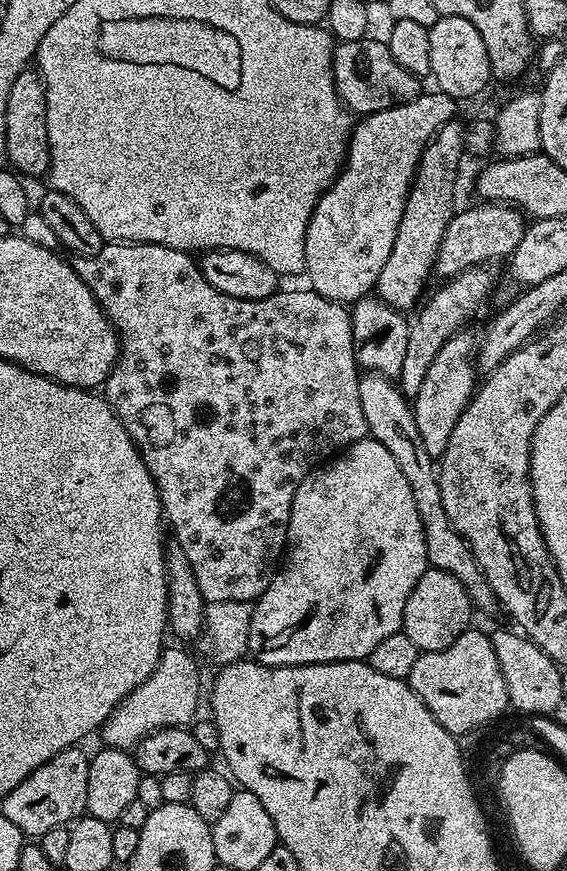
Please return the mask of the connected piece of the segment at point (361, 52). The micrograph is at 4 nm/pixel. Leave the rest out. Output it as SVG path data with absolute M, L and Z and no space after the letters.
M365 38L354 42L339 41L332 50L332 73L340 103L353 114L381 112L416 99L422 91L421 77L415 76L406 66L394 62L383 39Z

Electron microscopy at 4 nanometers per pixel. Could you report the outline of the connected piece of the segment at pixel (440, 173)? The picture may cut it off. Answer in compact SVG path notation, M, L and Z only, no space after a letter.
M463 123L444 124L425 143L428 145L423 145L412 187L404 200L402 222L398 222L398 234L394 234L394 247L390 250L390 258L386 258L386 266L382 266L378 274L374 289L380 303L390 308L415 309L425 295L428 275L433 275L444 231L454 215L452 203L456 200L456 171L460 168L460 159L466 156L464 131Z

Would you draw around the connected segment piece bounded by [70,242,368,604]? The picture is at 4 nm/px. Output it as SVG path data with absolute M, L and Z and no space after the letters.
M108 242L93 256L72 256L72 268L90 286L101 310L108 316L120 340L120 356L112 367L112 373L102 385L108 405L116 412L122 426L136 444L144 465L150 470L152 481L160 495L164 520L172 527L171 535L182 546L182 554L190 561L198 590L202 590L208 604L247 600L255 602L270 586L278 567L278 561L286 548L290 506L294 494L309 472L321 462L335 457L348 445L368 436L366 414L362 414L362 402L358 402L358 371L354 342L352 341L352 313L345 305L322 298L311 290L284 292L277 290L270 298L243 300L230 298L222 290L214 290L202 274L199 263L189 253L161 244L134 244L131 242Z

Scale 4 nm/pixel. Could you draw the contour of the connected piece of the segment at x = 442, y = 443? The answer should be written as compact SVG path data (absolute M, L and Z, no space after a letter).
M468 330L453 334L444 343L442 350L438 350L434 362L430 362L430 370L426 370L426 378L422 378L422 390L418 390L411 401L414 422L418 422L418 434L422 434L426 454L434 458L444 455L450 442L450 434L454 434L454 426L458 426L458 418L462 418L462 414L468 409L468 402L477 387L478 373L474 363L477 343L477 337L471 336Z

